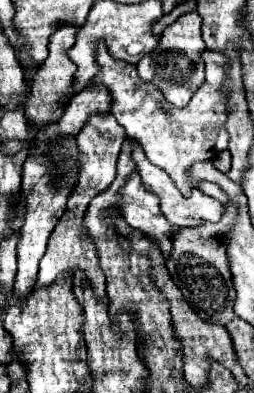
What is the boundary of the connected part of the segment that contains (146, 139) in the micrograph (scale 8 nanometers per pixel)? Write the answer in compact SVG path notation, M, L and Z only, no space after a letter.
M99 42L97 48L97 64L101 66L101 70L91 84L103 84L109 88L113 96L111 114L125 128L129 138L137 138L147 158L173 178L181 194L189 196L197 188L203 194L217 198L219 202L227 202L225 192L221 192L217 184L193 182L193 178L187 176L191 164L201 160L213 160L219 152L228 148L230 139L229 133L225 130L225 92L221 90L221 86L225 84L225 70L221 70L221 62L225 62L225 58L221 58L221 54L213 54L213 50L205 50L203 62L205 82L197 88L197 92L185 108L177 108L165 102L161 90L149 86L149 82L141 82L137 68L125 60L113 58L107 52L105 42Z

